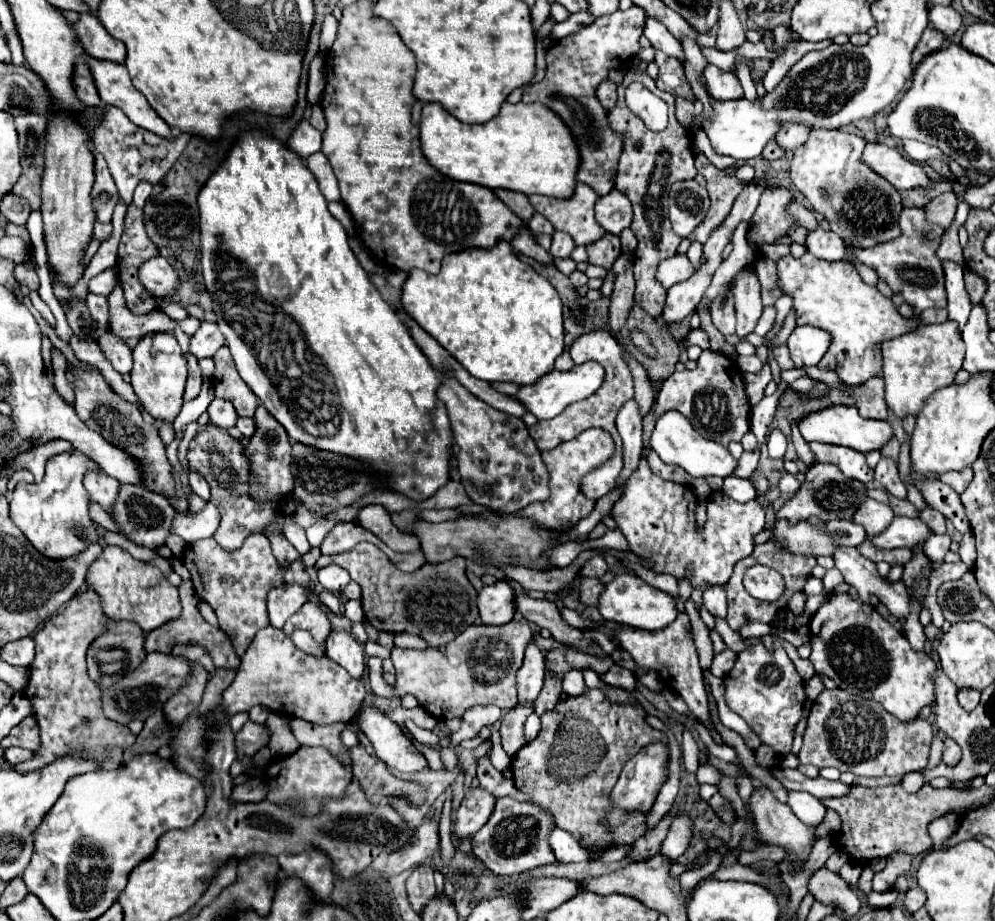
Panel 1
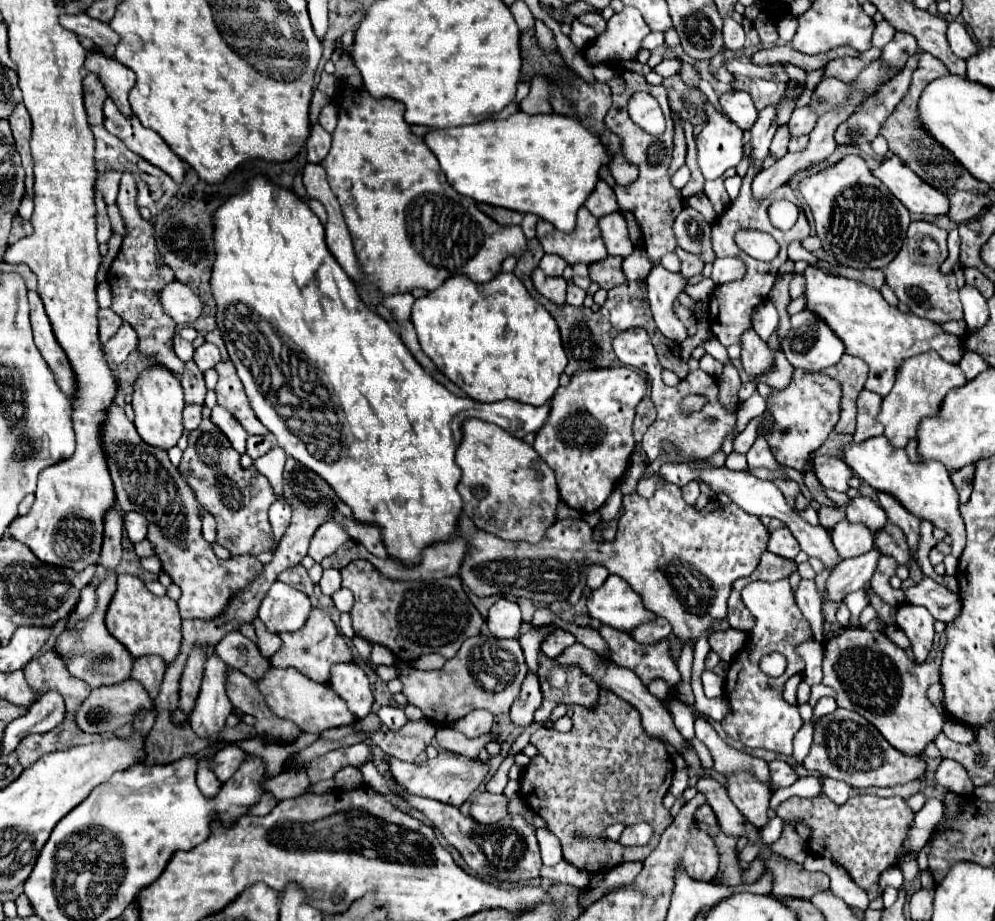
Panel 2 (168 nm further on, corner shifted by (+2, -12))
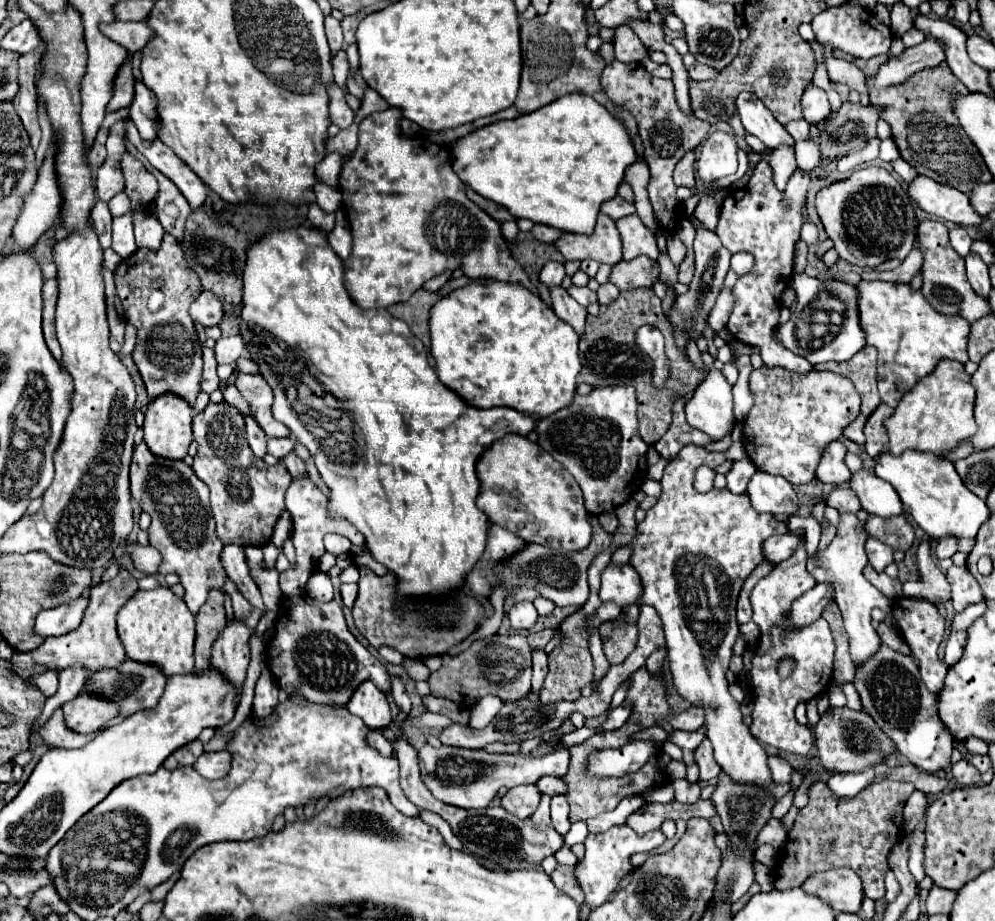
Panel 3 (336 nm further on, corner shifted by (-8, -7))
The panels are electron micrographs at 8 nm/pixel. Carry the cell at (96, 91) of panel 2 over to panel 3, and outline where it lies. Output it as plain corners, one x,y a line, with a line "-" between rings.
124,63
118,71
118,77
114,83
114,95
108,103
108,111
116,111
116,109
132,105
132,93
134,93
134,85
136,85
132,81
136,81
132,75
132,63

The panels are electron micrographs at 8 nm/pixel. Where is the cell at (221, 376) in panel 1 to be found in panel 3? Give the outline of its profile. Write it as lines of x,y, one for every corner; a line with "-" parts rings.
238,373
236,387
242,393
242,397
250,403
250,409
254,411
258,425
268,437
288,437
290,435
290,429
272,417
274,393
262,375

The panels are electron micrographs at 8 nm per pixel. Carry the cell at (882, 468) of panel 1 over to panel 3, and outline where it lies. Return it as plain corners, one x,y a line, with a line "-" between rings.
924,539
918,547
918,567
922,577
918,581
904,583
904,595
912,599
930,601
934,605
950,601
950,585
942,575
938,563
932,559
928,539

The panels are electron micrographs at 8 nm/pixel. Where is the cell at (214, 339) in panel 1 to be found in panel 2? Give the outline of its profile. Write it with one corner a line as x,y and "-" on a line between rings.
204,342
200,348
196,348
196,352
194,352
194,362
196,362
196,366
198,366
202,372
206,372
206,370
214,368
214,366
220,362
220,350
218,350
214,344

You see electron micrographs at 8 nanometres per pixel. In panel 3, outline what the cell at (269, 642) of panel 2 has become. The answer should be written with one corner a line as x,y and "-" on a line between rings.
224,545
220,557
222,557
222,565
224,565
226,575
236,583
240,593
252,603
252,607
266,611
262,597
260,597
260,589
256,587
254,579
250,577
250,567
246,563
244,549
238,545

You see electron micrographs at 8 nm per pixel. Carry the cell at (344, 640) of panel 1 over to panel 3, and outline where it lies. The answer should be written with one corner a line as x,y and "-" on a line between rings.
364,681
346,707
352,715
360,717
370,729
384,729
392,723
388,699
372,681

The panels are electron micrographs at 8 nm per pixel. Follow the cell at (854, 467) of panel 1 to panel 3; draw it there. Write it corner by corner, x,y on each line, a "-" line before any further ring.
832,441
818,463
816,469
816,479
822,483
832,483
832,485
844,485
850,481
850,471
844,463
846,447
840,441

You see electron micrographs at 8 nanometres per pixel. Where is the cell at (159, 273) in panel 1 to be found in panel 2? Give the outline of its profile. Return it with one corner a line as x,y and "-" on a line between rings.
174,280
168,282
160,290
160,302
166,314
176,322
176,324
186,324
194,322
200,312
202,312
202,300
198,294
194,294
186,284

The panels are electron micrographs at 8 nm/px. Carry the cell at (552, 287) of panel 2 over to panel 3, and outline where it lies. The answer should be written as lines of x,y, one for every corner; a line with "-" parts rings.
554,287
552,291
552,311
564,321
568,323
578,335
584,335
584,327
586,327
586,309
582,305
578,305
564,287

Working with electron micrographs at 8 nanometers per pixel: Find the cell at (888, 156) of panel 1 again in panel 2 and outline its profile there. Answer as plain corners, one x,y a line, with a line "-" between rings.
896,156
882,160
874,170
874,176
886,184
886,188
910,210
920,214
946,214
948,212
948,198
918,178
904,162

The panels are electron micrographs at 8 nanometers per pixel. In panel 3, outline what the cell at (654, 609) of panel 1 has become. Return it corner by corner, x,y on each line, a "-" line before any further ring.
630,563
626,565
608,565
602,573
602,587
600,587
600,599
602,601
614,601
616,605
624,607
630,603
636,603
636,599
642,593
640,575
636,569
632,569

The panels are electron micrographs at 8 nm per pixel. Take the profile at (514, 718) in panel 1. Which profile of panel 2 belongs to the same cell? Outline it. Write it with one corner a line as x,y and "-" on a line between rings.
528,674
524,684
522,684
522,690
520,690
520,696
514,700
512,704
512,710
510,710
510,720
514,726
520,726
520,728
526,728
532,724
532,716
534,716
534,710
542,704
542,692
540,692
540,684
538,684
538,678
534,674

